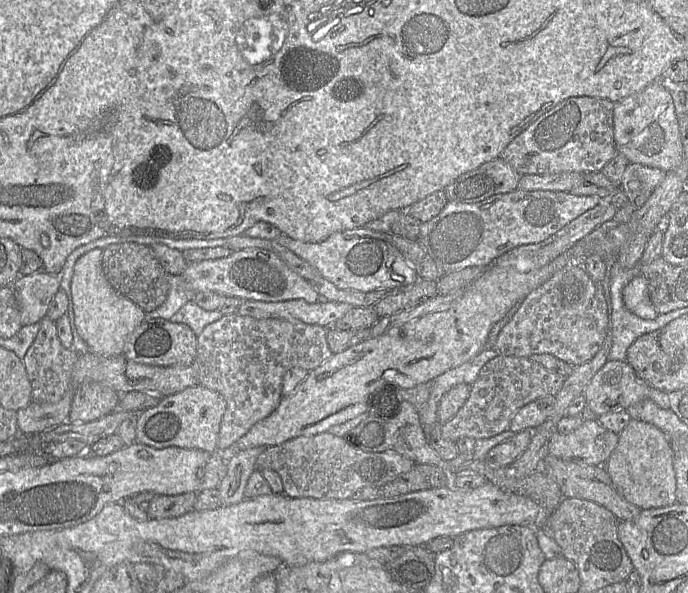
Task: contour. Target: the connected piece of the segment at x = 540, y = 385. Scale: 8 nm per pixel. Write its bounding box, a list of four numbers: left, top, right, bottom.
[441,355,564,443]

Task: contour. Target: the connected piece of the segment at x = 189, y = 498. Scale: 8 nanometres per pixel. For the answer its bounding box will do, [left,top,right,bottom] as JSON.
[149,492,200,519]

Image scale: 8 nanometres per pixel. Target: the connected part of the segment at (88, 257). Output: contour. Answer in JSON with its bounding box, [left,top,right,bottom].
[71,249,152,356]

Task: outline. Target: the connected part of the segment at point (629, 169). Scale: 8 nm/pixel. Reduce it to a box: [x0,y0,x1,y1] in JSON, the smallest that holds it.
[620,163,666,202]

